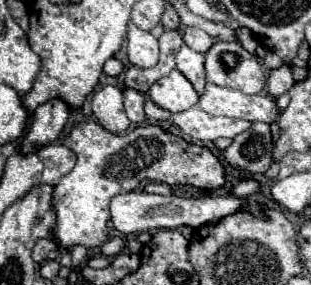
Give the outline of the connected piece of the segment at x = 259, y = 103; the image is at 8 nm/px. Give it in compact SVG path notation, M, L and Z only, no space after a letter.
M207 83L205 93L199 97L199 107L211 115L265 121L273 123L277 119L277 105L267 95L247 95L237 89L227 89Z

